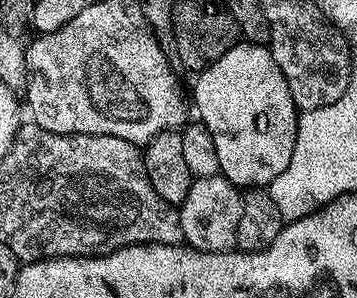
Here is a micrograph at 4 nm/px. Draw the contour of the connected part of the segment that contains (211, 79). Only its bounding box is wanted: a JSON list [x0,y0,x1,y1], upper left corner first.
[193,43,301,191]

